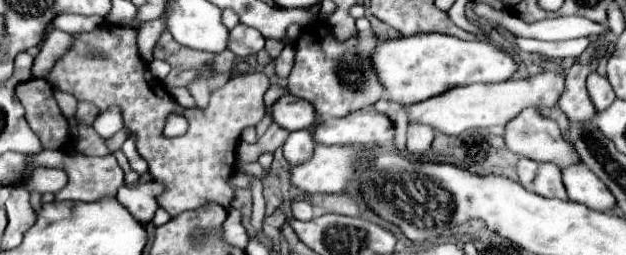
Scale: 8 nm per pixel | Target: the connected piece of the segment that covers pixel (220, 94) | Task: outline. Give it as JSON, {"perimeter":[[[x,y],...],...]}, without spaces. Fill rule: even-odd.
{"perimeter":[[[104,23],[90,33],[78,33],[72,37],[74,37],[72,47],[56,61],[56,65],[46,75],[46,81],[52,87],[58,87],[60,91],[72,93],[78,101],[88,101],[88,103],[96,105],[100,109],[100,113],[104,113],[112,105],[120,107],[122,117],[124,117],[124,127],[130,131],[130,135],[136,137],[136,149],[146,159],[152,181],[156,181],[156,183],[160,181],[160,185],[164,185],[164,191],[156,199],[158,205],[164,207],[172,217],[176,217],[178,213],[182,213],[186,209],[196,209],[196,207],[204,205],[206,201],[216,201],[222,207],[230,207],[230,201],[234,199],[234,189],[232,189],[228,177],[234,171],[234,161],[236,161],[234,149],[240,139],[240,133],[246,127],[256,125],[266,115],[264,93],[270,87],[268,77],[264,73],[246,73],[246,75],[230,77],[230,81],[222,89],[212,93],[210,105],[206,109],[198,109],[198,107],[184,109],[168,95],[168,91],[164,87],[160,87],[160,81],[154,81],[148,65],[142,61],[142,57],[138,53],[138,45],[136,45],[136,39],[138,39],[136,29]],[[88,49],[100,49],[108,59],[80,59]],[[168,113],[182,113],[188,119],[188,131],[182,137],[166,139],[162,135]]]}

